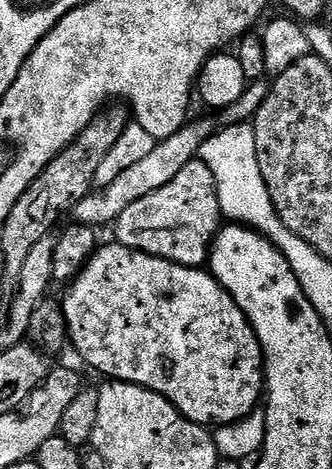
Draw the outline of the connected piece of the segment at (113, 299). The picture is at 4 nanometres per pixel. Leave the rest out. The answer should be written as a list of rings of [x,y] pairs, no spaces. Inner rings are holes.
[[[114,241],[108,242],[108,247],[100,246],[92,255],[91,260],[83,266],[76,279],[72,279],[66,288],[67,296],[61,299],[64,319],[67,322],[67,337],[70,346],[79,350],[79,355],[91,367],[96,367],[101,374],[107,375],[108,380],[120,383],[136,383],[161,397],[165,397],[189,421],[199,423],[208,429],[224,427],[230,423],[241,421],[245,416],[260,406],[265,395],[265,372],[263,370],[263,350],[257,341],[257,333],[249,325],[245,313],[229,297],[229,293],[217,280],[210,270],[203,267],[186,267],[177,265],[168,259],[156,255],[147,255],[144,251],[134,251],[131,247],[122,247]]]

